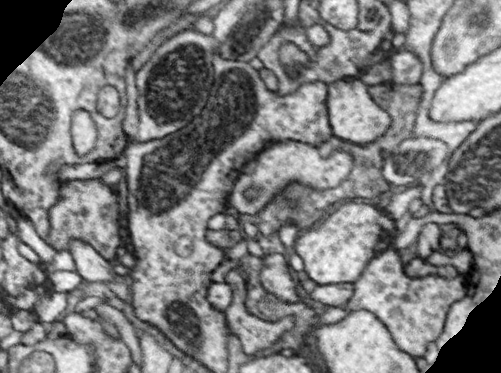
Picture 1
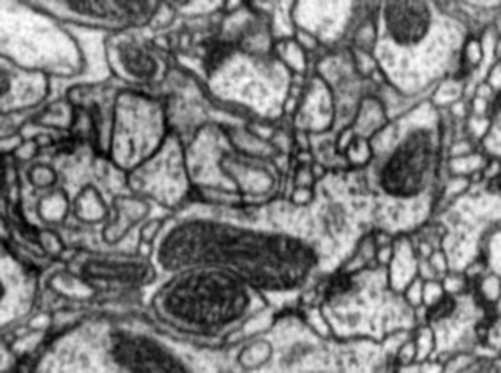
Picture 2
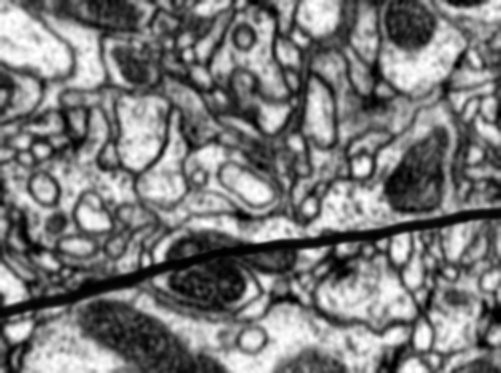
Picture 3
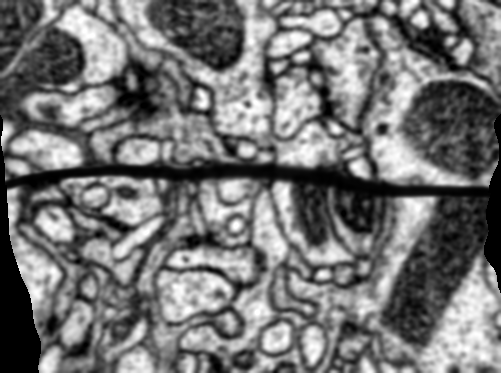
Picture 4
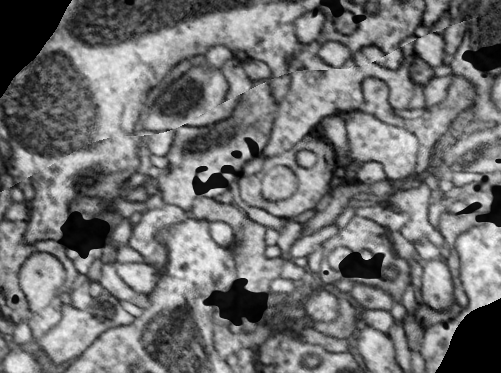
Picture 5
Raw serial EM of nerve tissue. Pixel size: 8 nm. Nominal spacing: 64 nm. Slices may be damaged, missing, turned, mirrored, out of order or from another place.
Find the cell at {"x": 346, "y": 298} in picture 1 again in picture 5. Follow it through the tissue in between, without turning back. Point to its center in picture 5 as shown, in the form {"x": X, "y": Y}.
{"x": 366, "y": 297}

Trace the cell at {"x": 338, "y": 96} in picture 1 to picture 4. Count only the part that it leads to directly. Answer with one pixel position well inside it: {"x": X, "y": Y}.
{"x": 180, "y": 293}

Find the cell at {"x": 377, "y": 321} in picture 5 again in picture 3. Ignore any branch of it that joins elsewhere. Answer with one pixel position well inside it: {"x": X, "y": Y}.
{"x": 300, "y": 39}

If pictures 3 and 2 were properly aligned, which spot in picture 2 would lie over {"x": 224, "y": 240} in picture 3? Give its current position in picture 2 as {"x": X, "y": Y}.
{"x": 222, "y": 230}

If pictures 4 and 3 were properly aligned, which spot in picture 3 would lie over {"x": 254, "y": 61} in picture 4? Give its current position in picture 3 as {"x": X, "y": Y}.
{"x": 390, "y": 219}

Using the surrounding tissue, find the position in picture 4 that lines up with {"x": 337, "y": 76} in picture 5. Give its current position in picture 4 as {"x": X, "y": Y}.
{"x": 267, "y": 308}

